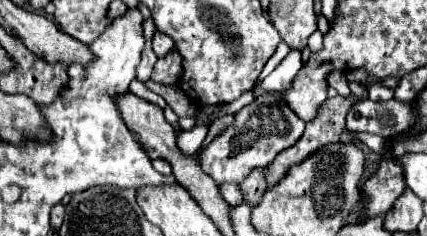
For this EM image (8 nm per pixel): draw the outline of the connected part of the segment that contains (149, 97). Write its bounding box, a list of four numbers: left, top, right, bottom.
[129,78,167,109]

